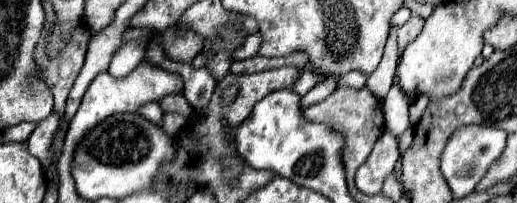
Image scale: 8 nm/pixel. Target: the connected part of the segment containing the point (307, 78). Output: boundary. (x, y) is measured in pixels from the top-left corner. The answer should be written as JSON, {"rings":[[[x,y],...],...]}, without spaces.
{"rings":[[[306,68],[304,72],[302,72],[302,76],[300,76],[300,80],[298,80],[298,84],[294,86],[294,92],[298,92],[300,96],[304,96],[304,92],[308,92],[308,90],[312,90],[318,82],[322,80],[322,76],[316,72],[316,70],[312,70],[312,68]]]}

